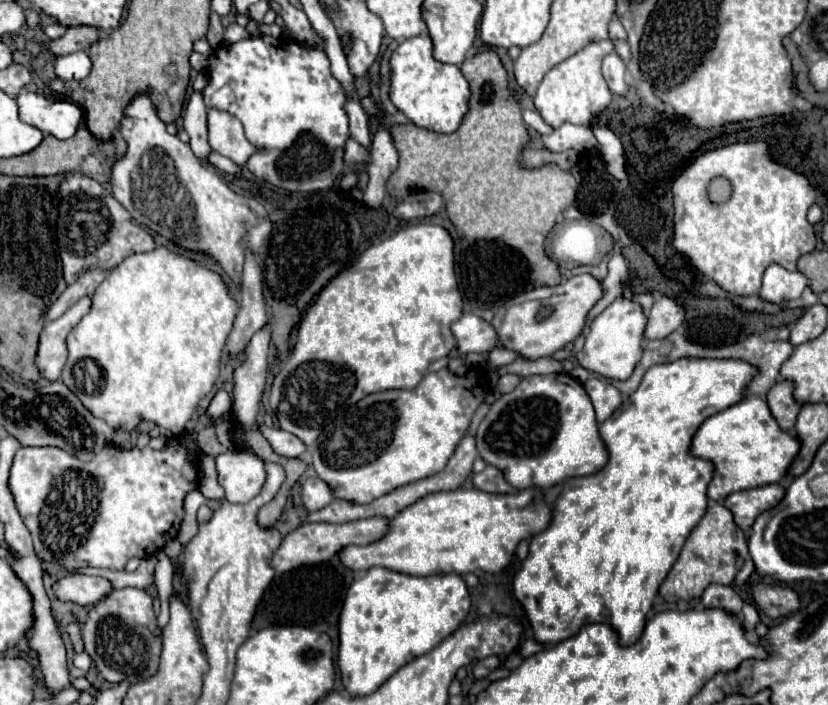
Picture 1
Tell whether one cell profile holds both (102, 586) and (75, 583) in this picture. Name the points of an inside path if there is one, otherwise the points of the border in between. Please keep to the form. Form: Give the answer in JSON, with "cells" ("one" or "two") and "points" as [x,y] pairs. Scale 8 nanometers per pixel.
{"cells":"one","points":[[87,586]]}

